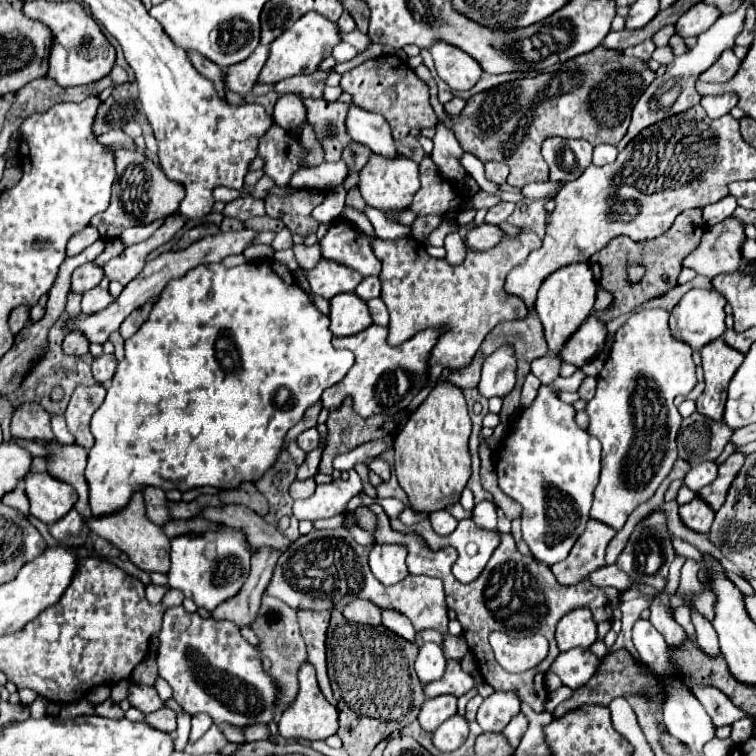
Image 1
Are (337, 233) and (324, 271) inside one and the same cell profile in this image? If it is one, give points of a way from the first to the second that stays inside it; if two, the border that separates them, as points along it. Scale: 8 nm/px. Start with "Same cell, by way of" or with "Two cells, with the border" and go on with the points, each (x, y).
Two cells, with the border (321, 258), (345, 265), (347, 268), (357, 271), (363, 277)

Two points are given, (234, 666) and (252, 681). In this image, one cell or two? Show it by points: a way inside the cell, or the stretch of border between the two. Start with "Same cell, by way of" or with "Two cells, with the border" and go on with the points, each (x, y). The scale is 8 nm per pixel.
Same cell, by way of (248, 667)

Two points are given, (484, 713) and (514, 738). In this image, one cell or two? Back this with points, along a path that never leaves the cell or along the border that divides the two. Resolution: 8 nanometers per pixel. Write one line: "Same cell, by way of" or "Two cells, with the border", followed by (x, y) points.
Two cells, with the border (502, 732), (506, 725), (521, 712)

